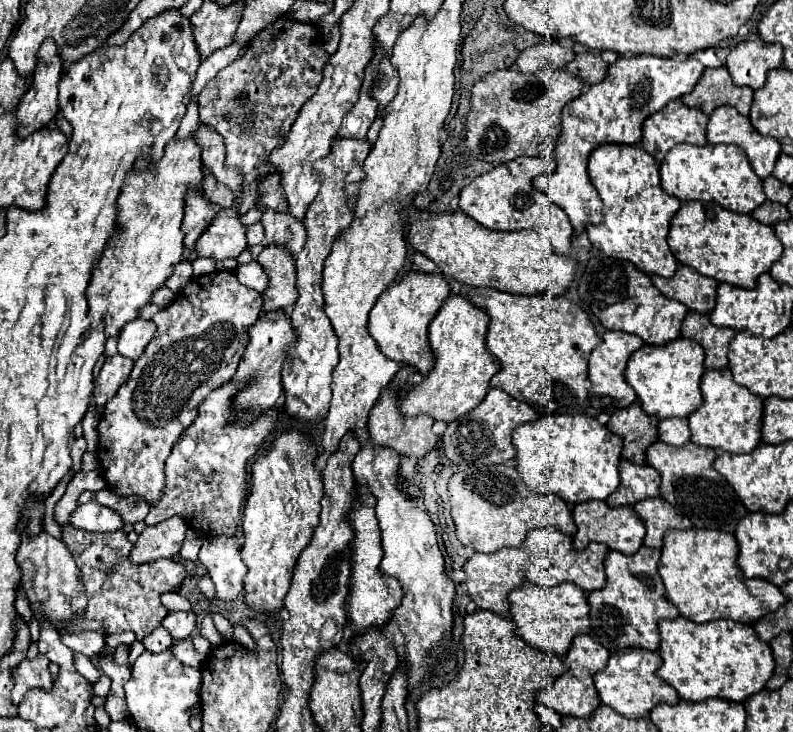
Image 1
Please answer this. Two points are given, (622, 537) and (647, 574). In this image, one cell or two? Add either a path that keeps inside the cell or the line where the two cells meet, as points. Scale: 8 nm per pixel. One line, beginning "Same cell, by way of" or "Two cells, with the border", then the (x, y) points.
Two cells, with the border (610, 550), (620, 551), (621, 553), (632, 555), (643, 546)

